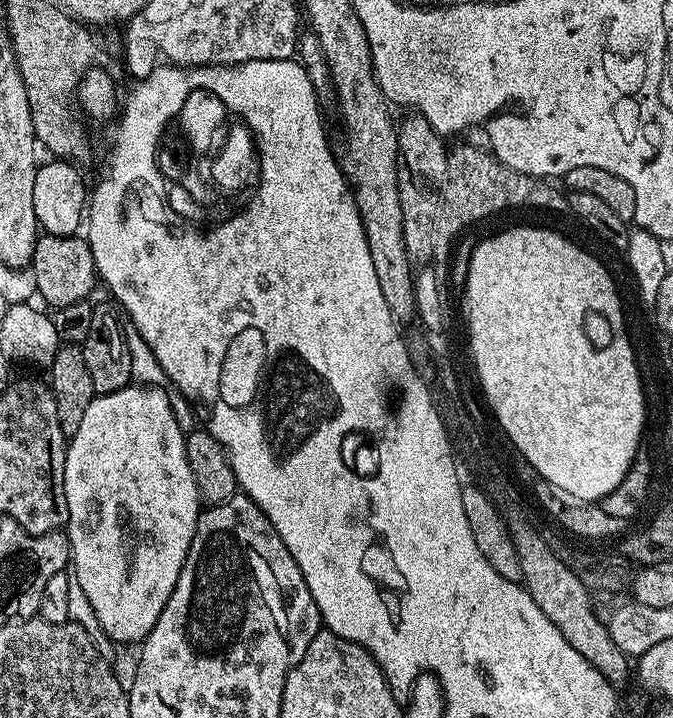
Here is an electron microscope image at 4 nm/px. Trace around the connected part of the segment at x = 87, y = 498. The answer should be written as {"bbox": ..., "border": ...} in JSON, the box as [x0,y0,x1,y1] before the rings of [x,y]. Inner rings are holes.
{"bbox":[64,386,202,645],"border":[[[129,386],[105,396],[93,396],[78,426],[78,434],[71,436],[66,444],[64,489],[68,503],[66,535],[70,549],[70,568],[78,578],[78,586],[82,586],[86,598],[90,598],[90,606],[94,606],[94,614],[100,623],[99,631],[105,632],[110,639],[120,644],[139,645],[148,637],[150,630],[154,630],[166,602],[170,602],[170,594],[174,594],[174,586],[178,586],[178,574],[186,562],[186,554],[190,554],[190,542],[194,538],[196,523],[202,511],[202,501],[194,474],[190,474],[190,462],[186,462],[185,435],[174,419],[174,410],[170,410],[170,398],[166,398],[164,388]]]}

